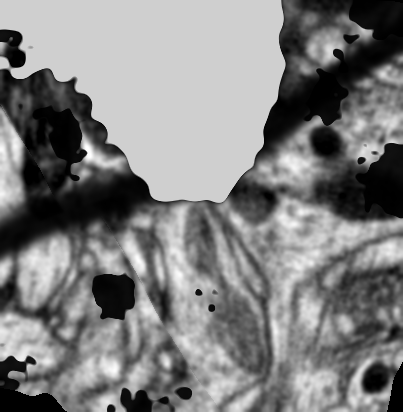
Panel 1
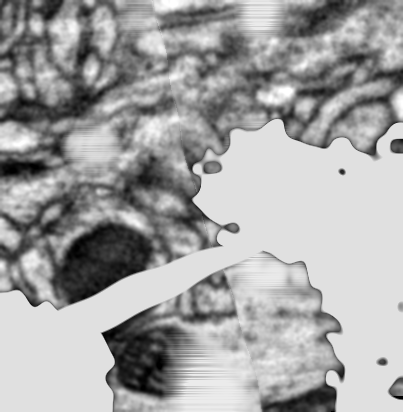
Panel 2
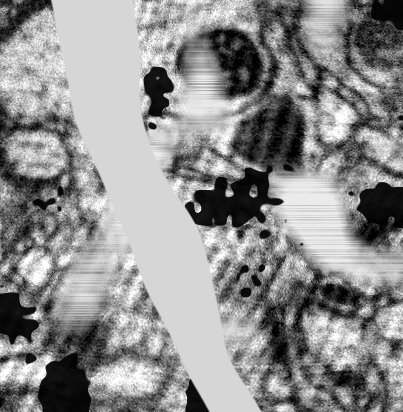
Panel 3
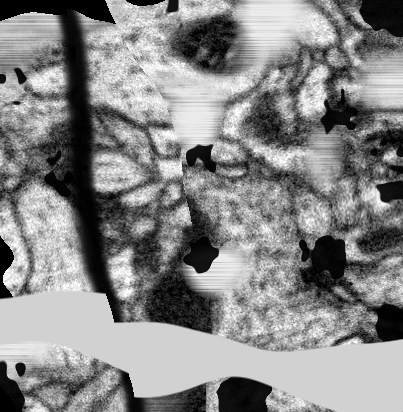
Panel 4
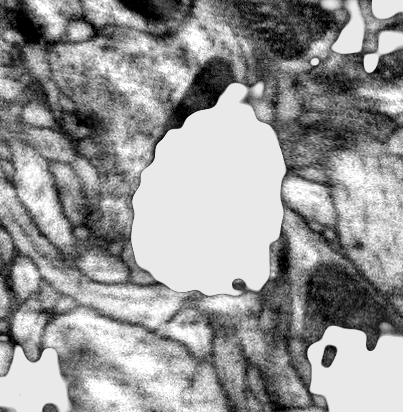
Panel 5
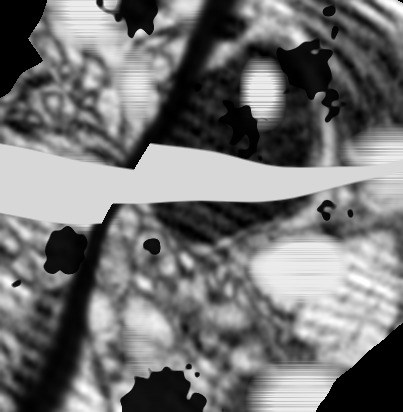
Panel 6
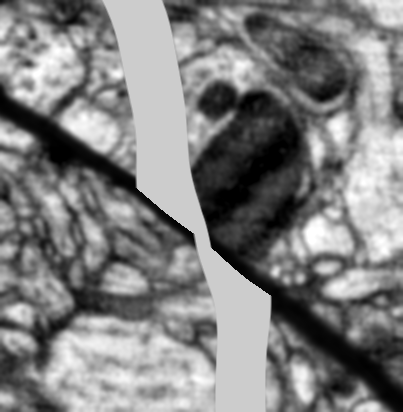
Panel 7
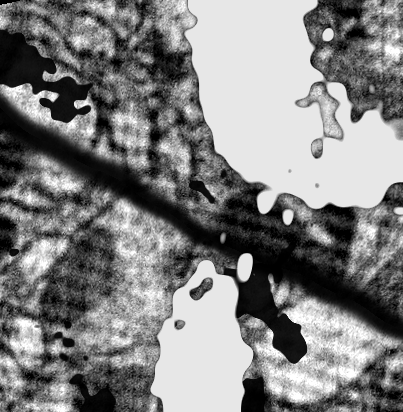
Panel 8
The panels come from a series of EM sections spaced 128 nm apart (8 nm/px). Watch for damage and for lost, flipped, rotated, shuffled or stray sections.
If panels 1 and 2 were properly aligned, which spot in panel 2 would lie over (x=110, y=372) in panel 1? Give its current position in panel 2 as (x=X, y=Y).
(x=387, y=119)

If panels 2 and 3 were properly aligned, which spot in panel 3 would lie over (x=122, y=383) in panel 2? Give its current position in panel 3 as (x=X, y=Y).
(x=252, y=38)

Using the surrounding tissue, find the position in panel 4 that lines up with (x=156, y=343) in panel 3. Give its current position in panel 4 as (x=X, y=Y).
(x=255, y=308)

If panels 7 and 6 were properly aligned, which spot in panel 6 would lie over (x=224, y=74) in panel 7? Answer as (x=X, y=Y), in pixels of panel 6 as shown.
(x=244, y=11)

